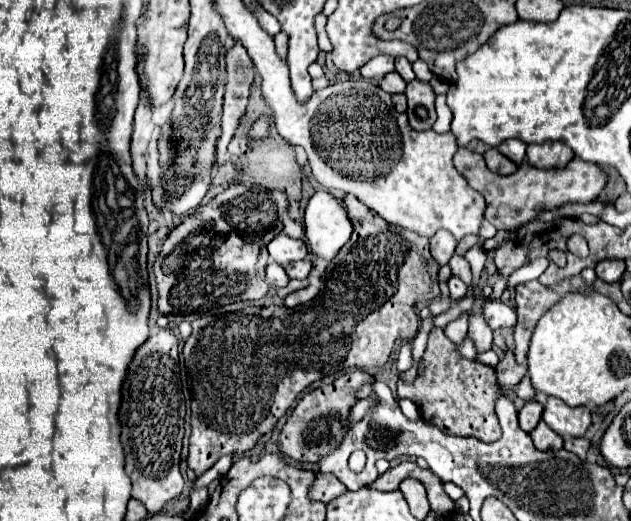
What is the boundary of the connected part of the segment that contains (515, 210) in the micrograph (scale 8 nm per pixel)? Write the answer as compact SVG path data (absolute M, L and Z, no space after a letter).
M462 146L454 154L454 166L460 174L466 176L470 186L474 184L474 190L478 190L484 196L488 204L486 220L494 224L496 230L510 232L516 232L526 222L536 220L544 212L560 210L566 204L590 204L598 198L600 190L606 184L606 174L596 164L578 160L578 156L566 168L562 168L562 172L542 172L522 162L512 176L500 176L486 168L482 154Z

